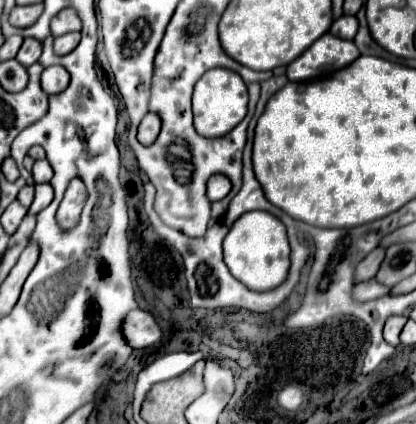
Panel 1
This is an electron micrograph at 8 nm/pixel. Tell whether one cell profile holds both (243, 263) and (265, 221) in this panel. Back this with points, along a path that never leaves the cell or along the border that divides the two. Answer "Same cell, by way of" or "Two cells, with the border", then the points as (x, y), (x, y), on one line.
Same cell, by way of (232, 259)

